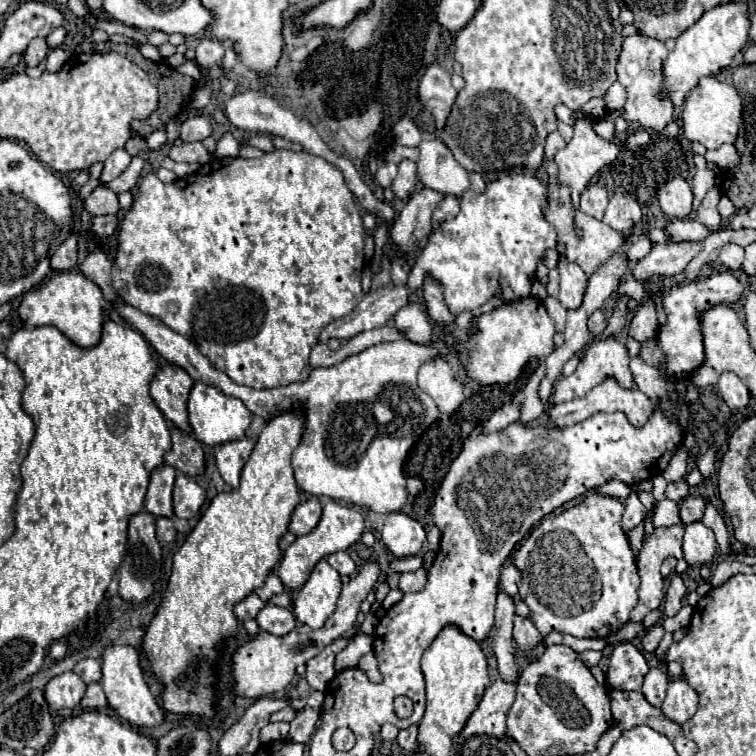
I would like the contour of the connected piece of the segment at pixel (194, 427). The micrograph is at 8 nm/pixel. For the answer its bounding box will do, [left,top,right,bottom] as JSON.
[187,382,253,446]

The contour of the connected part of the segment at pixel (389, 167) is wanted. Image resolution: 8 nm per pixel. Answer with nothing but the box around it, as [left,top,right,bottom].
[375,162,397,188]

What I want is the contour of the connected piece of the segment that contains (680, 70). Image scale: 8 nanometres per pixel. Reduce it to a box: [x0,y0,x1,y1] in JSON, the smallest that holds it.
[657,2,749,108]

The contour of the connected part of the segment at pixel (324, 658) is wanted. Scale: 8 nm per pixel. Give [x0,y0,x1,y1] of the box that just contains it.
[307,636,353,690]

